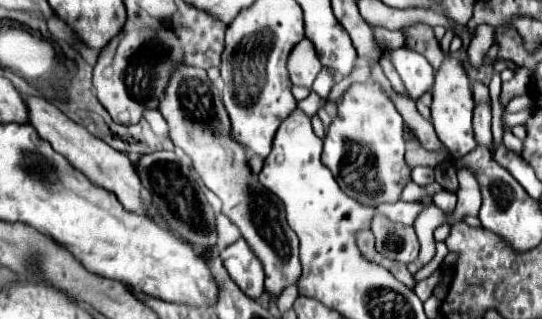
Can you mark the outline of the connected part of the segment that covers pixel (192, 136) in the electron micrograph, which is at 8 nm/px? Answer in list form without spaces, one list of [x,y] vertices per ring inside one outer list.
[[[189,65],[175,69],[169,79],[169,89],[165,89],[165,97],[159,101],[159,111],[169,125],[169,139],[191,157],[193,169],[201,175],[205,187],[221,199],[223,215],[239,227],[243,239],[259,257],[265,271],[265,291],[275,297],[281,295],[281,291],[297,283],[301,275],[299,239],[287,225],[281,201],[259,185],[257,175],[253,175],[247,165],[245,149],[229,137],[229,115],[207,71]]]

